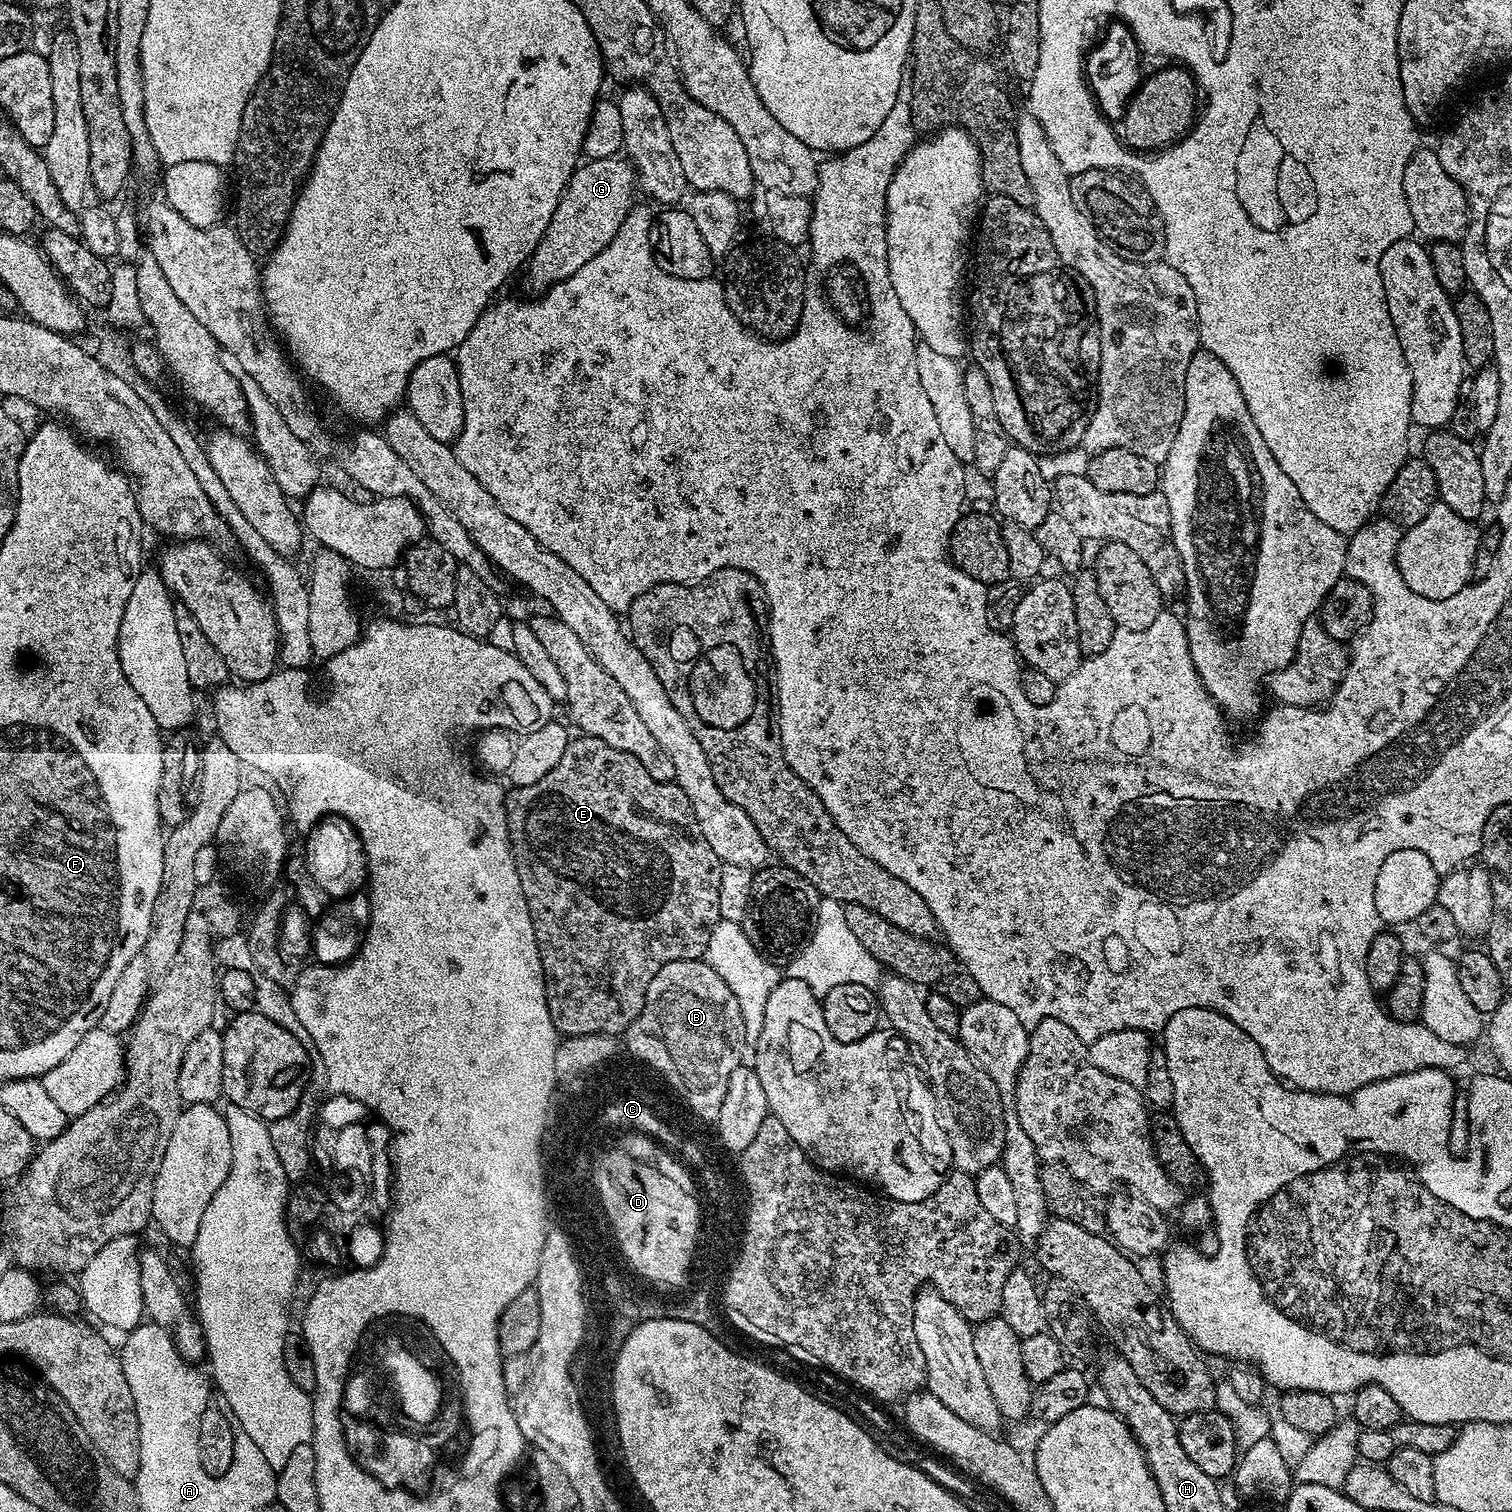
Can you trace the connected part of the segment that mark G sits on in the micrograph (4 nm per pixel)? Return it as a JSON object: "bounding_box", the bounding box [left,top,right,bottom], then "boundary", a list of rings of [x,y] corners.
{"bounding_box":[526,156,636,293],"boundary":[[[611,156],[588,160],[577,167],[554,210],[554,218],[550,218],[550,226],[546,226],[546,234],[542,234],[542,242],[538,242],[528,259],[526,273],[529,286],[536,291],[533,293],[543,293],[553,284],[570,278],[582,270],[590,258],[602,254],[602,250],[610,246],[614,234],[618,234],[626,214],[634,206],[632,188],[634,192],[636,187],[636,174],[627,159]]]}

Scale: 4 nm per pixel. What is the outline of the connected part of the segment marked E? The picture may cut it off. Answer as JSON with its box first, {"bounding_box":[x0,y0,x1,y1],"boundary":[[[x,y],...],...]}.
{"bounding_box":[504,734,722,1032],"boundary":[[[583,734],[569,739],[566,754],[562,754],[558,766],[550,774],[538,778],[530,786],[513,787],[505,795],[504,809],[508,815],[508,841],[512,847],[514,866],[518,870],[518,882],[522,882],[522,894],[526,894],[526,906],[530,910],[530,922],[534,922],[534,938],[538,942],[538,954],[542,962],[544,988],[548,992],[552,1018],[566,1032],[615,1031],[622,1028],[636,1010],[641,997],[646,996],[654,974],[666,966],[666,962],[699,960],[708,951],[710,934],[720,920],[718,910],[718,882],[722,861],[710,850],[710,842],[702,834],[692,813],[690,798],[675,782],[658,782],[646,774],[646,766],[622,750],[614,750],[602,738]]]}

